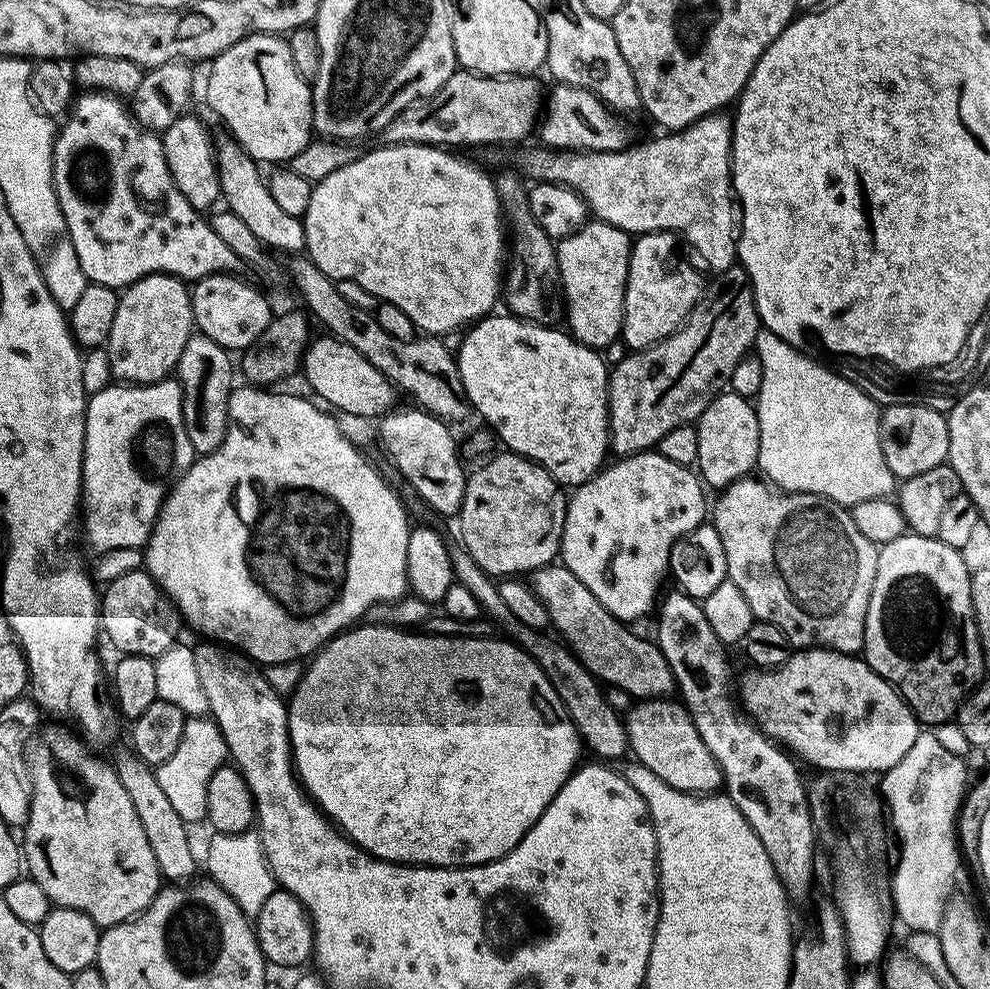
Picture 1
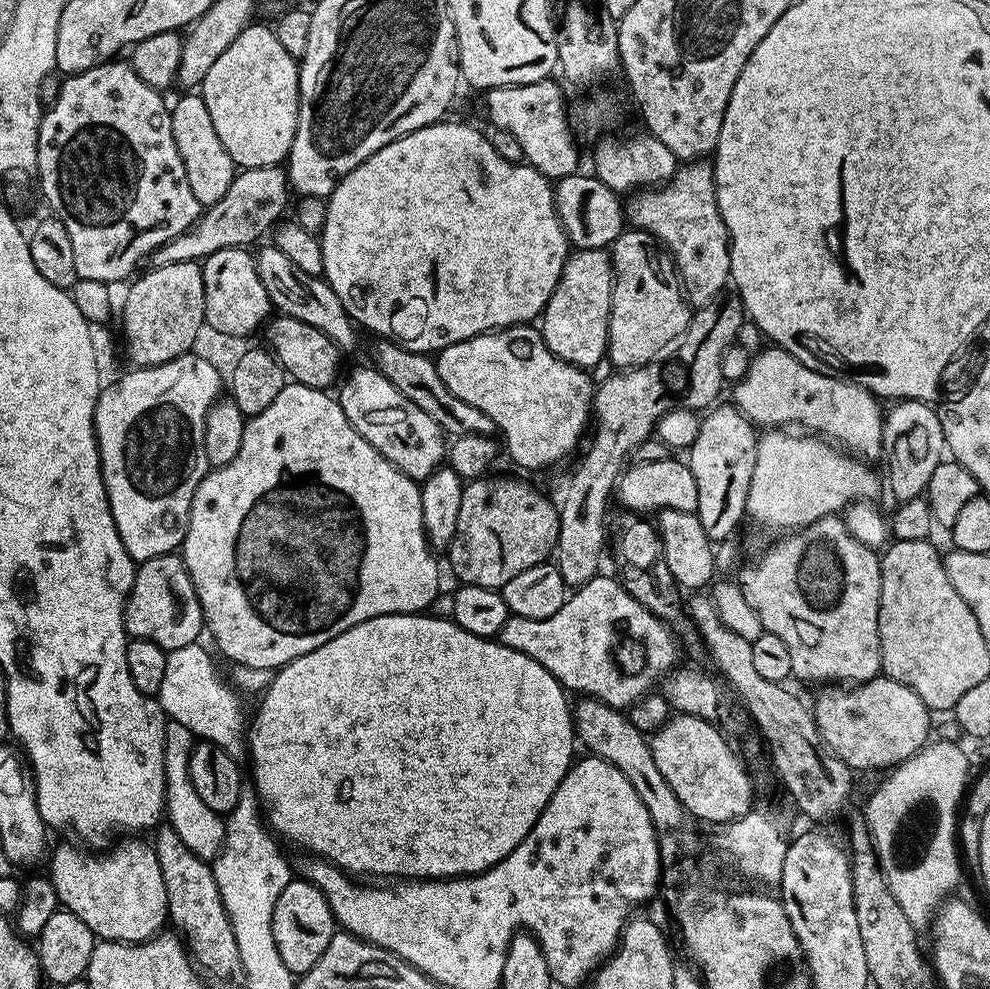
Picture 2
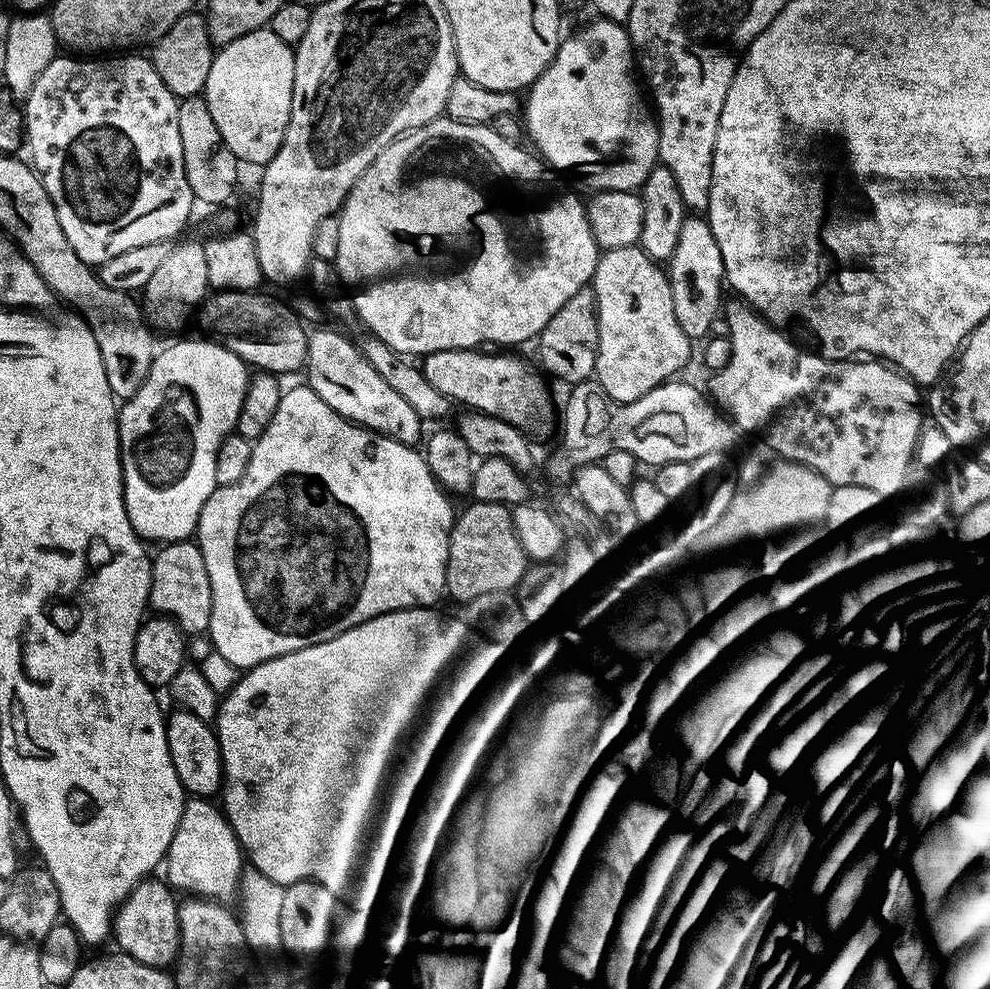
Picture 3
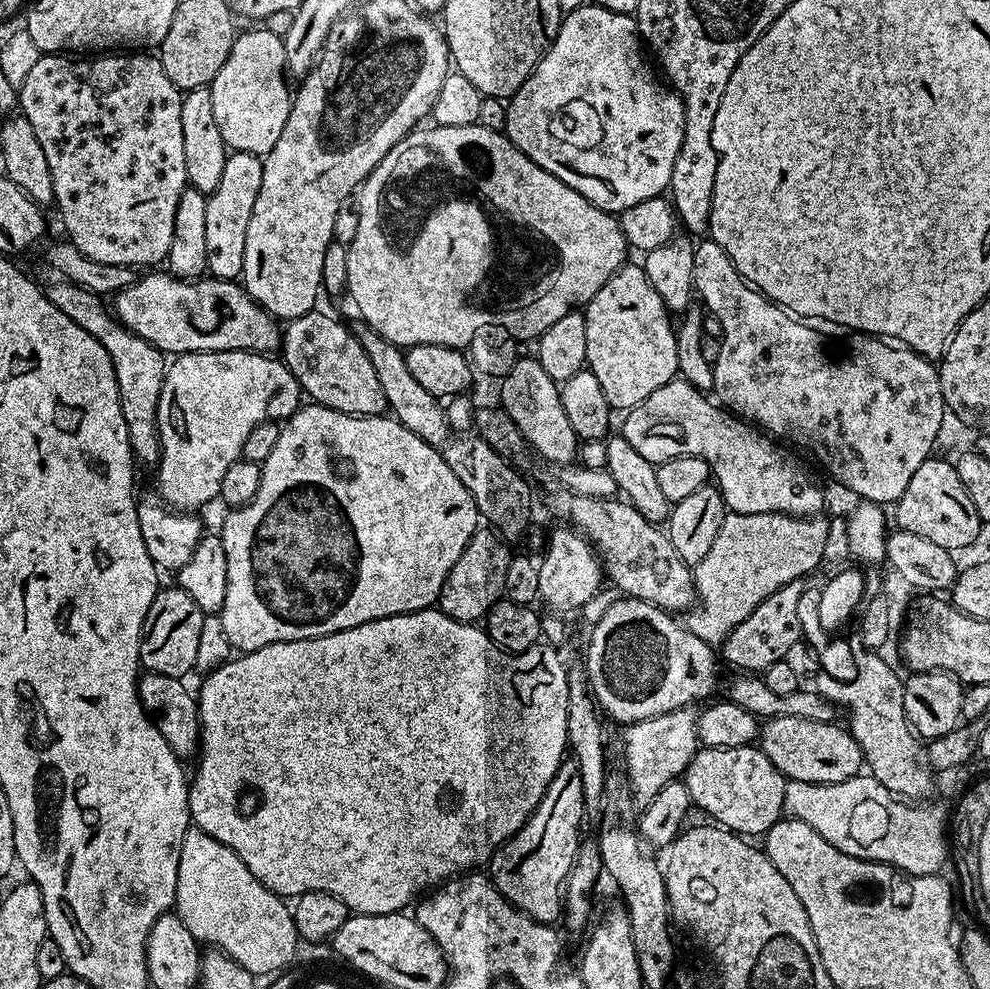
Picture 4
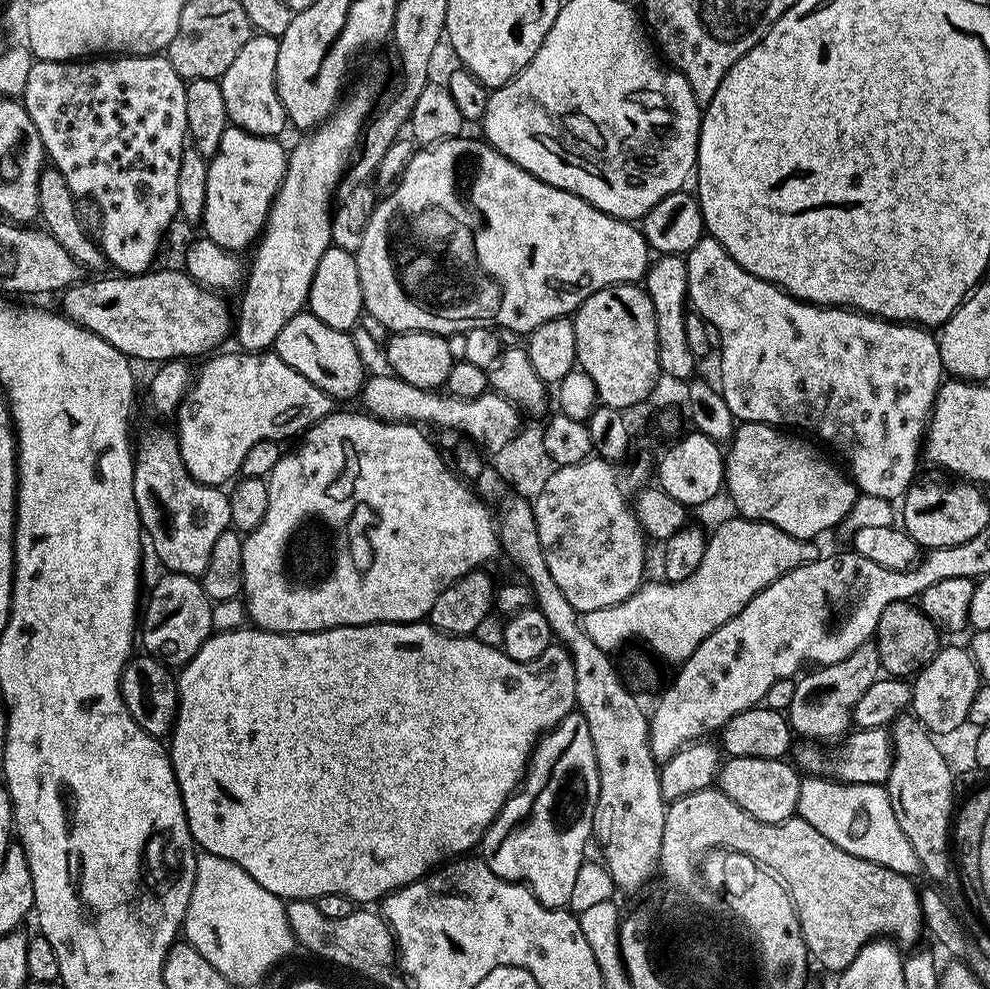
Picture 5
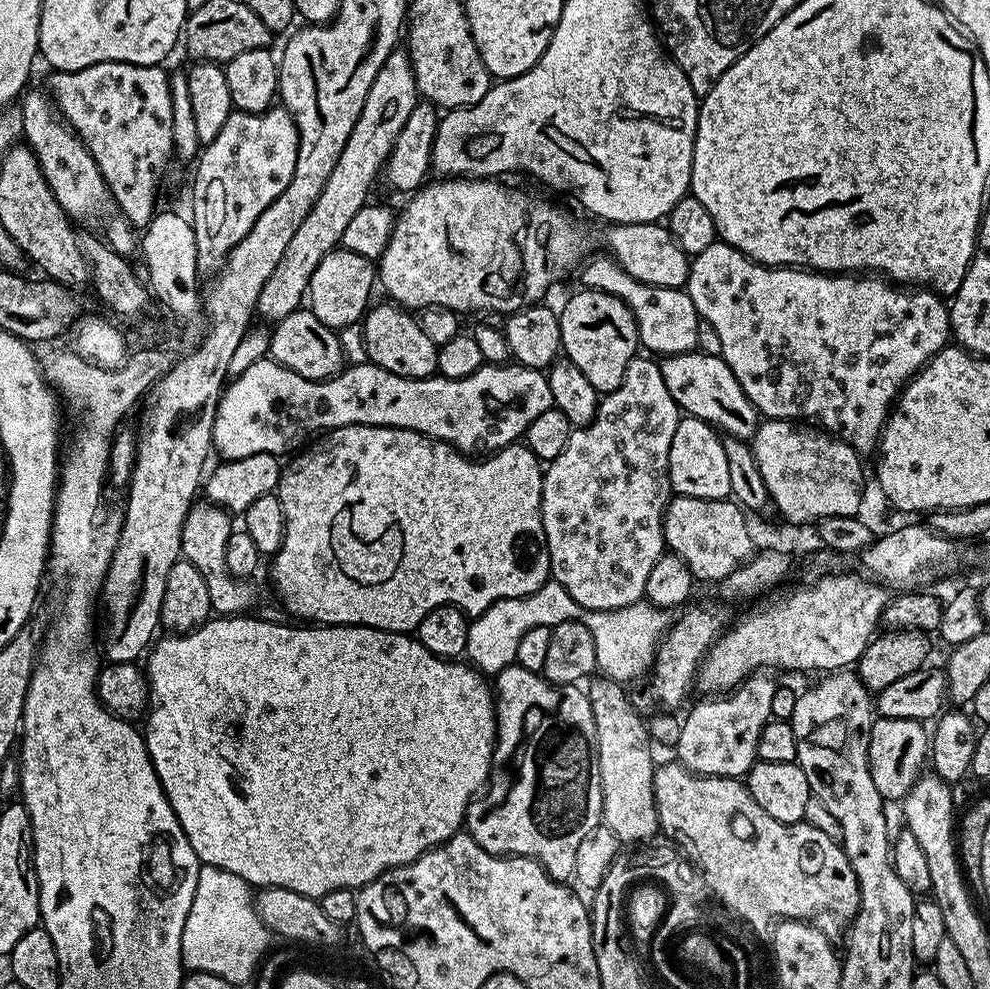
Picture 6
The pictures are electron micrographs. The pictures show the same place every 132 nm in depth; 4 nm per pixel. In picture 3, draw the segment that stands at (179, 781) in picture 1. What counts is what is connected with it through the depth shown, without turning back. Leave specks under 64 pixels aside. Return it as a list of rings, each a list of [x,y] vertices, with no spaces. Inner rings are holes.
[[[185,795],[180,801],[180,813],[178,814],[178,822],[174,826],[172,841],[168,843],[166,849],[166,860],[168,856],[169,866],[182,879],[189,880],[192,883],[189,885],[195,886],[200,890],[218,890],[214,888],[224,887],[227,889],[233,883],[233,877],[236,871],[236,861],[238,859],[236,844],[238,848],[238,836],[234,831],[233,821],[225,813],[224,817],[216,807],[217,805],[211,800],[203,800],[197,796]]]

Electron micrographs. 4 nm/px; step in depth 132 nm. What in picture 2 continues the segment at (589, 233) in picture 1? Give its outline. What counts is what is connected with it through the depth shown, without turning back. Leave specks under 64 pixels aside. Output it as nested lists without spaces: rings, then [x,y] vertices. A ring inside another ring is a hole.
[[[581,248],[569,255],[564,263],[562,278],[550,294],[542,315],[538,320],[541,336],[546,346],[563,364],[572,364],[576,368],[590,370],[599,359],[608,354],[608,327],[610,326],[610,302],[612,301],[612,257],[603,248]]]

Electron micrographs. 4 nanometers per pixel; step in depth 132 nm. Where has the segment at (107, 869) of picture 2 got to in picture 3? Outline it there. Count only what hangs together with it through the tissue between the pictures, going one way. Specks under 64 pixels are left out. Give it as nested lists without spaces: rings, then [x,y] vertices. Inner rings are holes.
[[[152,870],[145,871],[131,881],[124,897],[117,902],[108,916],[111,943],[139,960],[159,961],[176,946],[176,923],[174,922],[174,889]]]

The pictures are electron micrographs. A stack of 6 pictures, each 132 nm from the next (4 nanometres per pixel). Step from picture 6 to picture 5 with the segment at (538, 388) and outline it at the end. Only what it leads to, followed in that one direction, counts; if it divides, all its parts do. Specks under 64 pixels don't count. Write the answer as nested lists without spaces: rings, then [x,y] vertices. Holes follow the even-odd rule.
[[[235,351],[228,352],[225,356],[213,355],[201,363],[205,364],[201,366],[200,372],[198,368],[198,375],[193,379],[188,395],[181,402],[178,415],[175,417],[177,420],[174,431],[180,439],[182,462],[190,475],[200,484],[227,485],[227,480],[231,481],[239,473],[242,458],[246,458],[250,446],[255,446],[263,440],[284,442],[287,436],[299,437],[313,424],[334,411],[332,397],[327,396],[318,386],[314,386],[314,382],[302,378],[298,370],[286,366],[286,362],[282,362],[282,358],[276,355],[275,351]],[[372,374],[364,381],[363,400],[363,407],[379,419],[389,422],[415,422],[420,426],[437,424],[440,428],[461,432],[464,438],[485,453],[498,454],[522,428],[520,409],[514,407],[505,396],[491,390],[475,396],[473,400],[461,400],[459,396],[445,394],[440,390],[410,386],[405,380],[399,380],[391,374]]]

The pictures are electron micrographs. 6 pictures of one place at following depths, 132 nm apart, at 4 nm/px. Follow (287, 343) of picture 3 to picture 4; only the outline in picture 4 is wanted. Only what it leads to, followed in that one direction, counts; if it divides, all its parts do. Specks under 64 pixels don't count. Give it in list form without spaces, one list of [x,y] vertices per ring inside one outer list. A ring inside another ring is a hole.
[[[152,270],[149,276],[141,275],[130,286],[126,286],[126,290],[115,293],[114,315],[121,324],[125,324],[127,328],[134,334],[138,334],[138,338],[146,338],[146,342],[150,342],[159,351],[165,354],[183,354],[186,352],[262,352],[272,354],[281,347],[282,344],[282,328],[275,316],[266,311],[262,306],[256,304],[255,300],[244,291],[243,287],[235,280],[218,280],[215,278],[193,278],[191,280],[182,280],[179,276],[169,274],[167,271]]]

